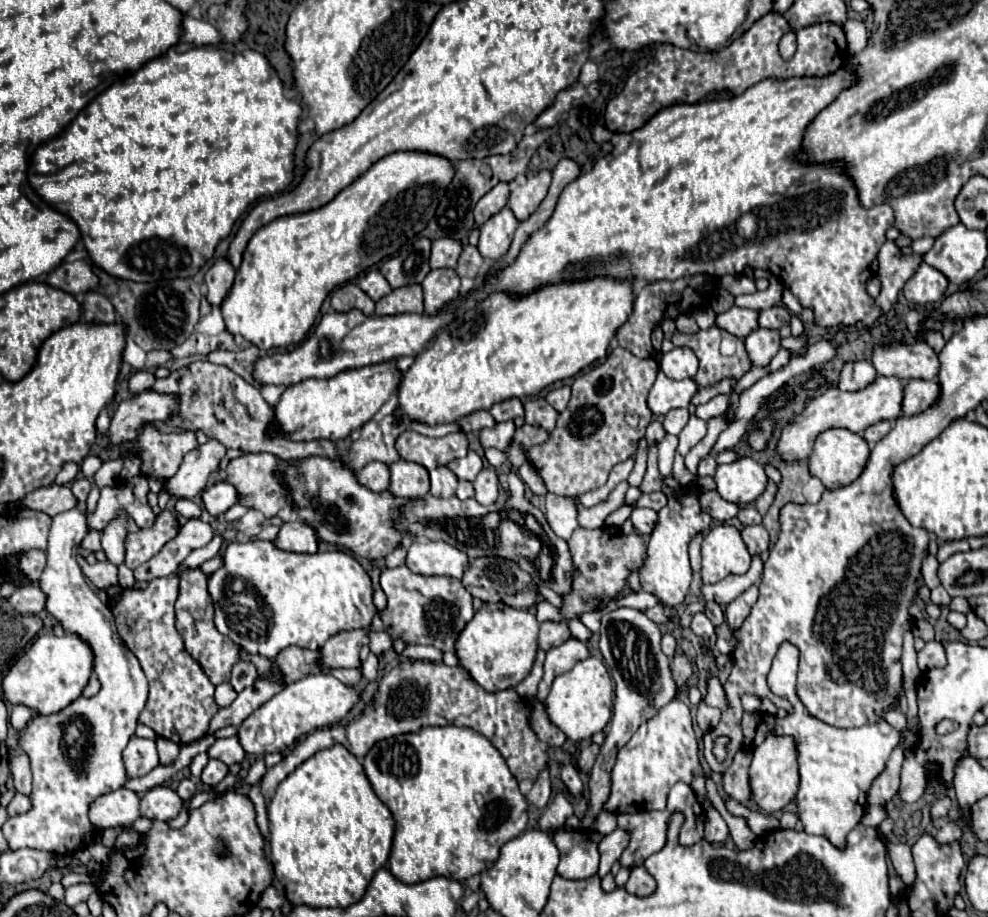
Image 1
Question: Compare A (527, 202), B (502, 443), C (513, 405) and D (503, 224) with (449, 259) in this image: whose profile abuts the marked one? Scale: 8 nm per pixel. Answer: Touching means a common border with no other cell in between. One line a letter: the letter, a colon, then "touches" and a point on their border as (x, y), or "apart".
A: apart
B: apart
C: apart
D: apart

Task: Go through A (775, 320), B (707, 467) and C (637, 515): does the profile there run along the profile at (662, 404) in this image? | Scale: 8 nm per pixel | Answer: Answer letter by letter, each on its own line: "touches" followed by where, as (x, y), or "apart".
A: apart
B: apart
C: apart

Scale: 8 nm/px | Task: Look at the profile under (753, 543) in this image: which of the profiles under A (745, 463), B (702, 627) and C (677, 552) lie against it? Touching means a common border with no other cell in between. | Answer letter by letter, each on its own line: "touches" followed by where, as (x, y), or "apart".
A: apart
B: apart
C: apart

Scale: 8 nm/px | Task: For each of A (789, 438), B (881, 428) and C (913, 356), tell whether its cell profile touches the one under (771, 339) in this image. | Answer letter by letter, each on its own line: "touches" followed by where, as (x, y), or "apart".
A: apart
B: apart
C: apart

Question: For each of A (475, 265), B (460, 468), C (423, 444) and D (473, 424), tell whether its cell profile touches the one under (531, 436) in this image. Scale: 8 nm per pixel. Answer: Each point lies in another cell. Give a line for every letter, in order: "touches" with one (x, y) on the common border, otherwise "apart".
A: apart
B: apart
C: apart
D: apart

